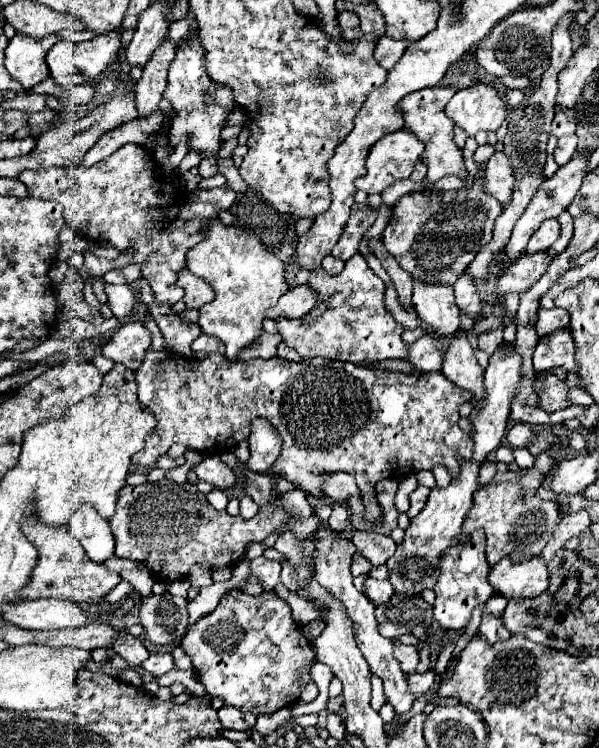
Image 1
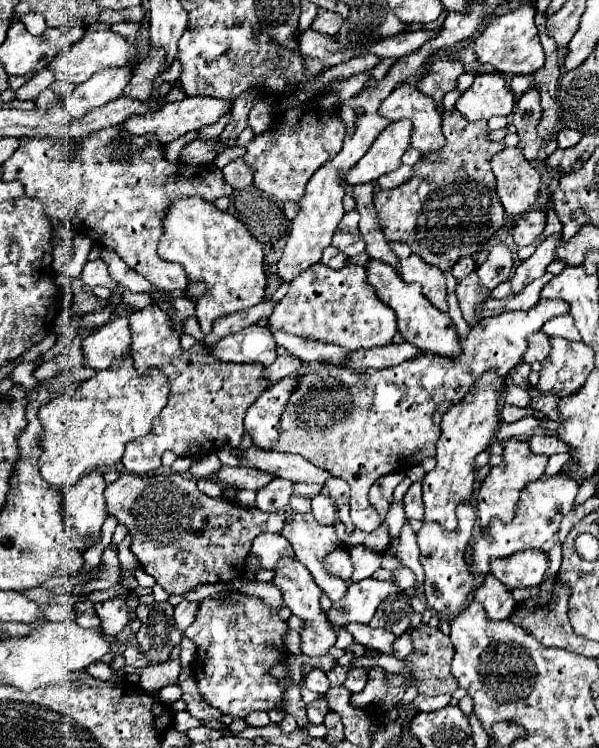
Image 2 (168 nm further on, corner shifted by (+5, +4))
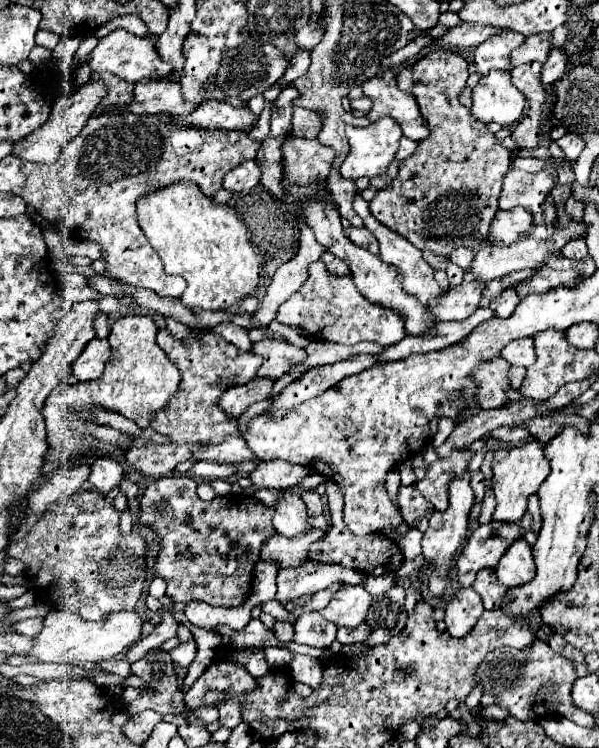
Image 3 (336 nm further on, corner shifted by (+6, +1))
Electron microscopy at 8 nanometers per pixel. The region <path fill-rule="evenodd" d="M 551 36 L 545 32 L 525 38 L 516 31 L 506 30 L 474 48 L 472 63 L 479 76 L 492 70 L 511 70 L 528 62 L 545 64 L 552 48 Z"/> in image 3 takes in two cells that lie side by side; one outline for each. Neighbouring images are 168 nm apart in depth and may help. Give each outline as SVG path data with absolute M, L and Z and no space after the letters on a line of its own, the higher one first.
M506 30L503 34L490 37L474 48L472 63L479 76L486 76L492 70L511 70L510 53L517 49L525 37L516 31Z
M541 33L527 37L517 49L510 53L510 68L523 65L528 62L538 62L545 64L548 52L552 45L550 43L550 33Z

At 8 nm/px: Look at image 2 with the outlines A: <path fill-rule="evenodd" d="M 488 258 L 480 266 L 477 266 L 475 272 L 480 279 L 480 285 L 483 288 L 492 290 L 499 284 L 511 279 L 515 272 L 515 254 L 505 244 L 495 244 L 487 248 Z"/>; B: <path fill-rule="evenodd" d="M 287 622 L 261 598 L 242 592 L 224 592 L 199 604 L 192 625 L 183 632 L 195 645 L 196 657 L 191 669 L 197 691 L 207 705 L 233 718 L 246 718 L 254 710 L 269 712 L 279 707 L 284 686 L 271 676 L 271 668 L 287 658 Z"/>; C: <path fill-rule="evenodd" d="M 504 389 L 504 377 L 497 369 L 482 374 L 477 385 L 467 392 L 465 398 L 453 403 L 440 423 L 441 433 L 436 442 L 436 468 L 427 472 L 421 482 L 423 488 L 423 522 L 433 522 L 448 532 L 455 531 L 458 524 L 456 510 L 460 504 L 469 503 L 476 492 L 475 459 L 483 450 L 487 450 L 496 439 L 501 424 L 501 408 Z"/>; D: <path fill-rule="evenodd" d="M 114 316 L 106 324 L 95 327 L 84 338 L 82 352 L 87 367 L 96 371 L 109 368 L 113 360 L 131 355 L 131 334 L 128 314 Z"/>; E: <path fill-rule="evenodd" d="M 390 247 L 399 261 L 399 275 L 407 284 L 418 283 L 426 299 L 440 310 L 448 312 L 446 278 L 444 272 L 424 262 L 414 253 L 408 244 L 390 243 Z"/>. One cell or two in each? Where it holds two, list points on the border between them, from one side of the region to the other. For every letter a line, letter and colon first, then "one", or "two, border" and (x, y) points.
A: one
B: one
C: one
D: one
E: one

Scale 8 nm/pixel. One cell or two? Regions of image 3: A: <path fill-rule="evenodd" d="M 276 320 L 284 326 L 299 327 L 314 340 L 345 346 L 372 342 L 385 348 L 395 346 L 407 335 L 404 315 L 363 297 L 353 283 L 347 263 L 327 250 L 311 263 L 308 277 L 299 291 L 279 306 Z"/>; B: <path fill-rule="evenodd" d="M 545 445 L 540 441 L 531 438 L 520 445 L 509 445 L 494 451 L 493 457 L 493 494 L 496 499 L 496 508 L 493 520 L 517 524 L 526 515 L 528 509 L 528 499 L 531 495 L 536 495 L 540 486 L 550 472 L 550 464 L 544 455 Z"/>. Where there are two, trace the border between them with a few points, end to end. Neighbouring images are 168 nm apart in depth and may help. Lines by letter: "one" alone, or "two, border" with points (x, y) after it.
A: two, border (320, 259), (333, 274), (349, 274)
B: one

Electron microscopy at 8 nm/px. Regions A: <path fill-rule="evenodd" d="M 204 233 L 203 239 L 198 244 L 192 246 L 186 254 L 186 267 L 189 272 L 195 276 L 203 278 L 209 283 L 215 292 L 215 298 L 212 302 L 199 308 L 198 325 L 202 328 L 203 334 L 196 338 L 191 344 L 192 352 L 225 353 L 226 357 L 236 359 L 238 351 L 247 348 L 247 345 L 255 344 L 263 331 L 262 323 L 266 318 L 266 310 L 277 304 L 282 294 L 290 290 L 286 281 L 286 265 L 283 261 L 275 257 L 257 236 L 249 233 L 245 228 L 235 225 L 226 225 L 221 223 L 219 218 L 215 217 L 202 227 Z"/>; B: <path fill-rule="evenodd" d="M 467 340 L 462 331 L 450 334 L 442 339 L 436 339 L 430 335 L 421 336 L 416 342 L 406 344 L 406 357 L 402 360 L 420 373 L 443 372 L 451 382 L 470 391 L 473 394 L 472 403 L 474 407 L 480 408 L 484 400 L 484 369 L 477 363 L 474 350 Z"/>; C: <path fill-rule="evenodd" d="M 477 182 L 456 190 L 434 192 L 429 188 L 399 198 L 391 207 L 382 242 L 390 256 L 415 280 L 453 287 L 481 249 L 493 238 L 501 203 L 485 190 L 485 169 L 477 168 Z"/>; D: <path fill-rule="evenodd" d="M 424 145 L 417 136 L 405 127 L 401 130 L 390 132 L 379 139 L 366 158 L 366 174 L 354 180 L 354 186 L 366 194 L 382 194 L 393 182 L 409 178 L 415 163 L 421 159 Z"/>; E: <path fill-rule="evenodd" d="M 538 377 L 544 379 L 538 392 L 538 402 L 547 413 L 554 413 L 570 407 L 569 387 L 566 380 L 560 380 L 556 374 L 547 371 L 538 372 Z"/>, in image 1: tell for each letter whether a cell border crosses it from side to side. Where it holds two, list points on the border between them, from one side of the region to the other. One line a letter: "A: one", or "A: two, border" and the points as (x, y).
A: two, border (203, 333), (216, 337), (223, 344), (225, 352)
B: two, border (446, 338), (447, 344), (441, 354), (440, 370)
C: one
D: one
E: one

